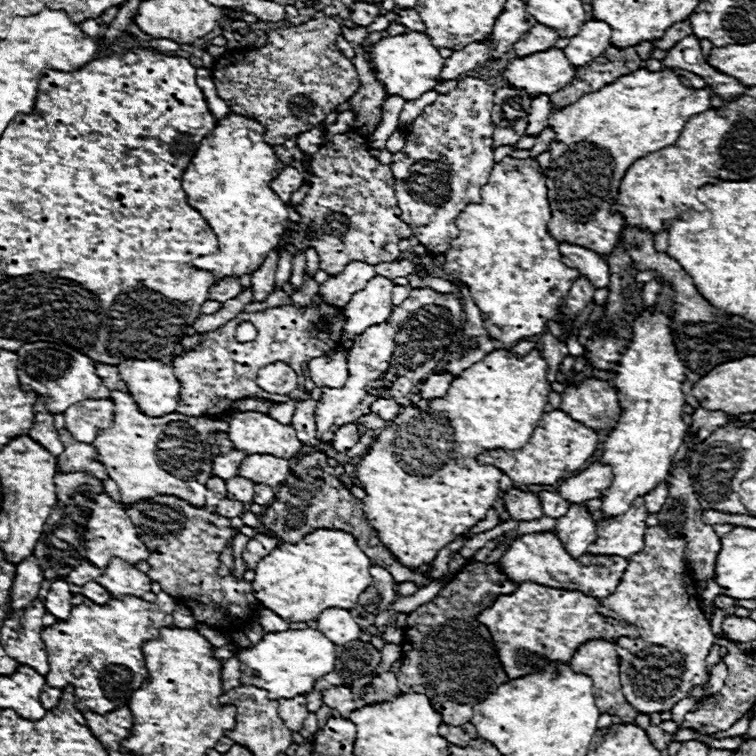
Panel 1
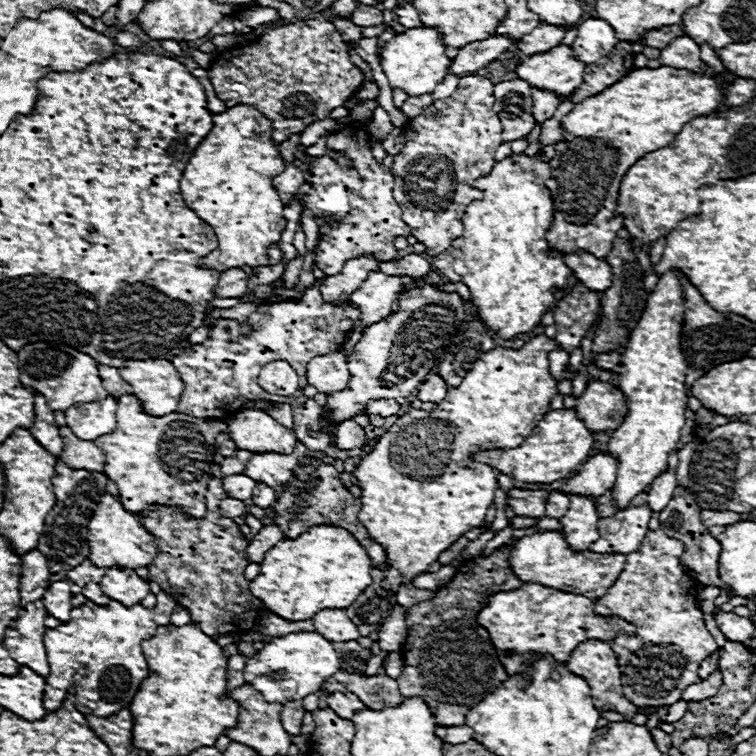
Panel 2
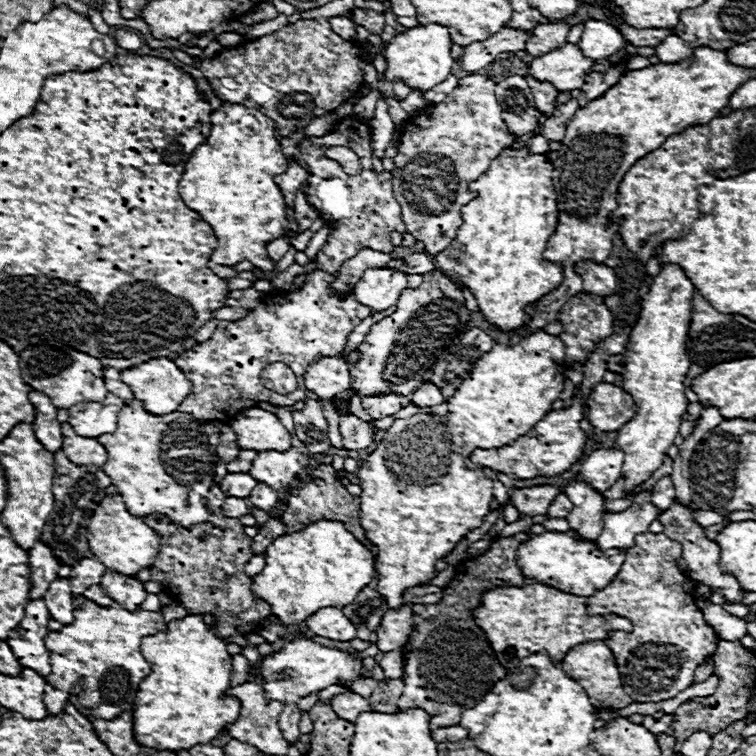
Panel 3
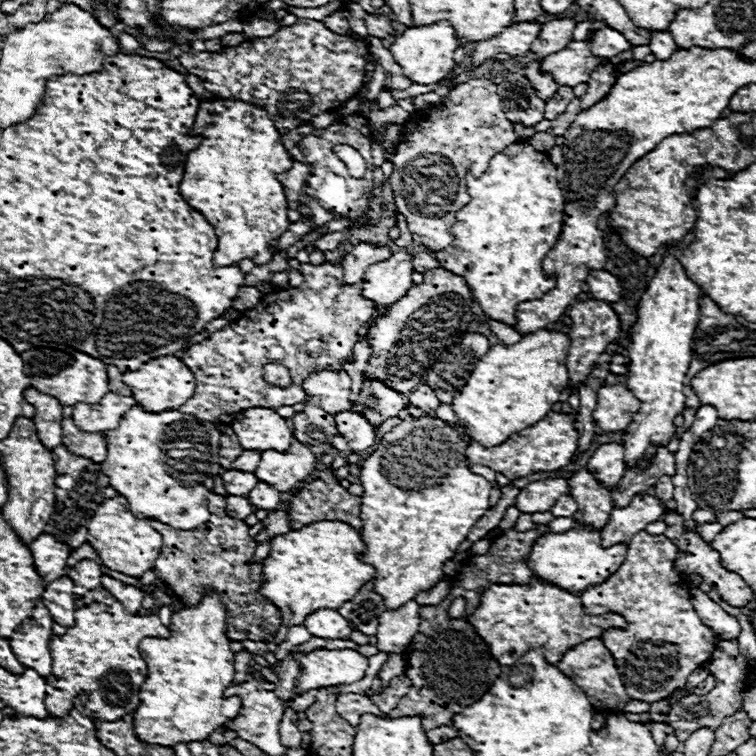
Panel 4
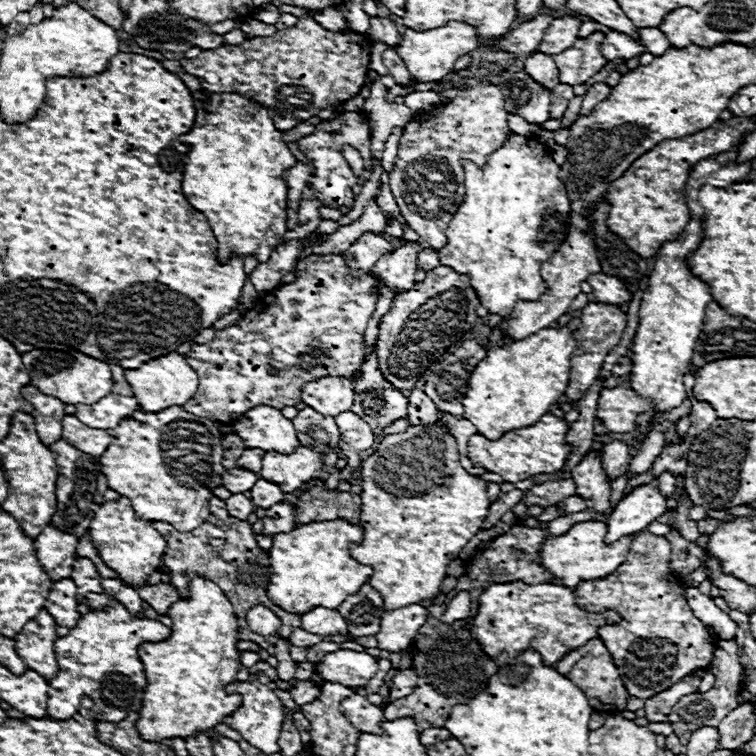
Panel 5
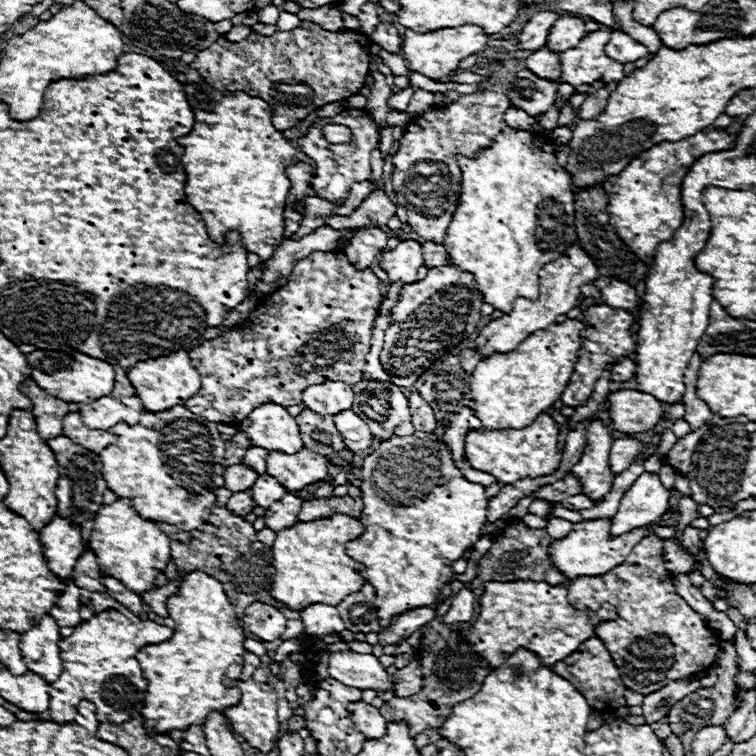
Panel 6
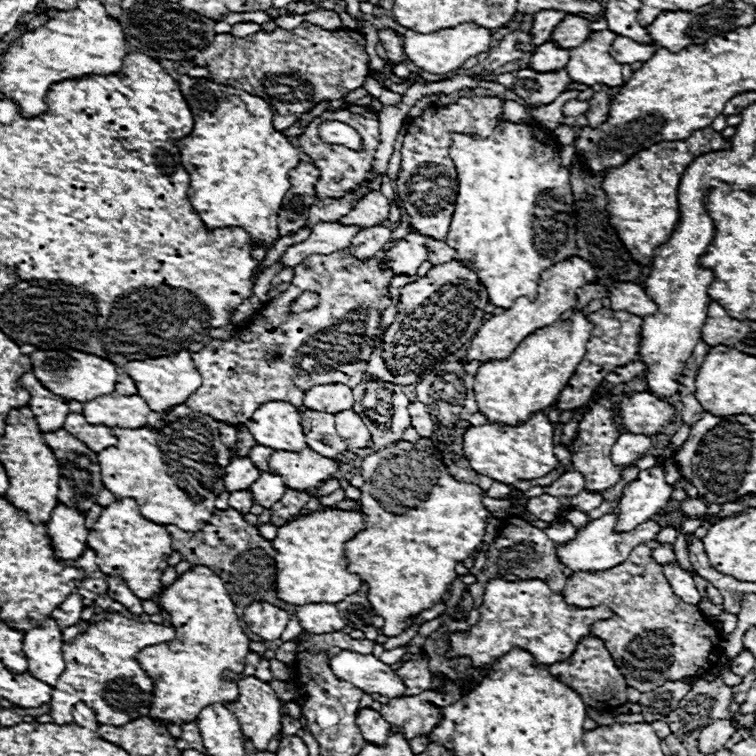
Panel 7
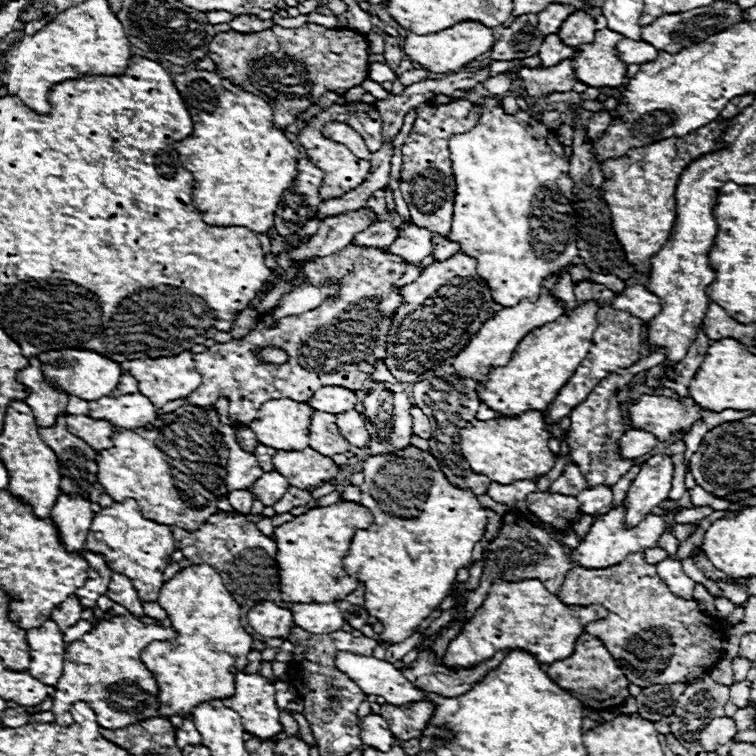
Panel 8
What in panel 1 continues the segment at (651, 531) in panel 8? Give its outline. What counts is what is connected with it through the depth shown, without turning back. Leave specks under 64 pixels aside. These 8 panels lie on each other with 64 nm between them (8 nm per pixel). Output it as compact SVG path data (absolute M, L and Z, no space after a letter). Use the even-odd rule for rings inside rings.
M534 532L534 534L516 538L512 546L504 550L504 554L500 556L498 566L506 574L506 578L514 580L516 584L528 580L550 588L580 590L588 596L606 598L620 584L622 574L628 566L628 560L620 556L590 556L590 554L584 554L578 560L574 560L572 556L568 556L562 542L552 532Z

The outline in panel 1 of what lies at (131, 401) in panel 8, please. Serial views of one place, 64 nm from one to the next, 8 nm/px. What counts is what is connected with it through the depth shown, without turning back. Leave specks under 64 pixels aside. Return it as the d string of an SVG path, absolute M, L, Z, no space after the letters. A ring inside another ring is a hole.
M84 400L64 412L66 430L84 444L92 444L98 430L110 426L112 416L112 400Z

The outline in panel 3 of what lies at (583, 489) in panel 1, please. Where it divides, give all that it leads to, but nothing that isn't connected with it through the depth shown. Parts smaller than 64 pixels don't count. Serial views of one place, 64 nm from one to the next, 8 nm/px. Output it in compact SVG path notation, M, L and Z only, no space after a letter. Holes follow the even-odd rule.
M600 448L592 452L578 472L578 480L588 482L594 490L606 492L622 474L622 452L616 448Z

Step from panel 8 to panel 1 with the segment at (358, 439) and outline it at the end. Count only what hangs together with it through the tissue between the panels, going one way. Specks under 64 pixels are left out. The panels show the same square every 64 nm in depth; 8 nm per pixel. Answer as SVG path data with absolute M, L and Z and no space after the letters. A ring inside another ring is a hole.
M344 424L336 430L334 438L332 438L332 448L338 452L344 452L348 448L352 448L358 442L360 434L358 434L358 426L356 424Z

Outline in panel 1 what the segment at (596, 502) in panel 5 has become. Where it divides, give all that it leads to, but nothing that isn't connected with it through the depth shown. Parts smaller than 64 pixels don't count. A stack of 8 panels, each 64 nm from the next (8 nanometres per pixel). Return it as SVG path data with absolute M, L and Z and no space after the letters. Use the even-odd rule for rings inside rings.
M570 504L566 516L556 520L554 534L572 558L582 556L588 544L592 544L598 538L596 524L590 518L590 512L584 508L584 504Z

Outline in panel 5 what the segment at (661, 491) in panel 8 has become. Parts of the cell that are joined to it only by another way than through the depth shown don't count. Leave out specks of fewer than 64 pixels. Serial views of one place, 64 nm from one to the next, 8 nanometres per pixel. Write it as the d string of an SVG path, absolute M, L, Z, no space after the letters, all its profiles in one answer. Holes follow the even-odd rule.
M654 484L636 488L632 494L622 498L614 512L608 516L606 544L616 542L622 536L632 536L646 530L646 526L658 520L666 510L666 498L658 492Z

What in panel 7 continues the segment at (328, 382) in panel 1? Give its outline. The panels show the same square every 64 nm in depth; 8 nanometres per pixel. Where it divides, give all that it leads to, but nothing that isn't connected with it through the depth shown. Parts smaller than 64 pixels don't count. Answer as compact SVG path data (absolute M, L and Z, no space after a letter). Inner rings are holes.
M318 384L304 394L304 406L316 412L344 412L354 404L352 388L344 384Z

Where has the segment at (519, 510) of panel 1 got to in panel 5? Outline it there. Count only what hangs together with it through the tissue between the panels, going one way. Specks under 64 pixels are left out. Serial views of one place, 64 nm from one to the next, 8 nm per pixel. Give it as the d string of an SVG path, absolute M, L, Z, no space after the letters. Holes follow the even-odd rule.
M572 478L566 480L548 480L542 484L534 484L530 490L524 492L522 502L526 506L540 506L540 508L548 508L558 504L562 498L566 496L574 496L576 494L576 486L572 482Z

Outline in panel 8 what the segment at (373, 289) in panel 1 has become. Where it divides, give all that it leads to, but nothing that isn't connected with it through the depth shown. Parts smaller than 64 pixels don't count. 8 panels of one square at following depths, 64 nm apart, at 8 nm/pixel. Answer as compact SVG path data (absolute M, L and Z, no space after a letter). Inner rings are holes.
M412 222L400 230L400 236L388 248L408 264L418 264L432 254L432 234L426 228L416 228Z

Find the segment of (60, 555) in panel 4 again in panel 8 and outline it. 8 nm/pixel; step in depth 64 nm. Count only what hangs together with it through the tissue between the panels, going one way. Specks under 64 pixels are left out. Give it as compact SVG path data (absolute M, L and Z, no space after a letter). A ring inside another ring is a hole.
M64 496L56 500L56 508L52 508L50 518L60 534L60 542L68 552L80 552L86 546L86 536L92 524L90 502L80 500L78 496Z

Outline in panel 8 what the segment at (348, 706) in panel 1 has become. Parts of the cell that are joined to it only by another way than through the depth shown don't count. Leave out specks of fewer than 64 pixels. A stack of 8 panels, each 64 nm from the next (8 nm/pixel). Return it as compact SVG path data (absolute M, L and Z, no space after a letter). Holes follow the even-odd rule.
M368 714L366 718L362 718L362 720L358 722L358 726L360 726L360 730L362 730L362 736L360 736L360 738L364 740L366 746L372 744L372 748L384 750L384 748L388 748L388 744L392 744L392 740L394 740L388 722L382 720L378 714Z

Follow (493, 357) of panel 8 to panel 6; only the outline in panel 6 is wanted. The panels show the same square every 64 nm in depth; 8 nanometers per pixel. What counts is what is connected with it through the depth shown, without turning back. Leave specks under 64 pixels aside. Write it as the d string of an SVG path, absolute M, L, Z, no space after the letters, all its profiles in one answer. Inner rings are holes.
M576 240L560 258L552 260L550 264L544 264L540 270L540 298L536 302L530 300L516 300L514 308L510 314L504 314L498 320L492 320L478 336L476 340L476 350L486 358L492 352L510 352L526 340L526 336L534 334L536 330L544 330L546 326L554 324L558 316L566 314L576 306L576 300L580 296L580 286L592 282L598 276L598 266L594 260L584 252L580 242Z

